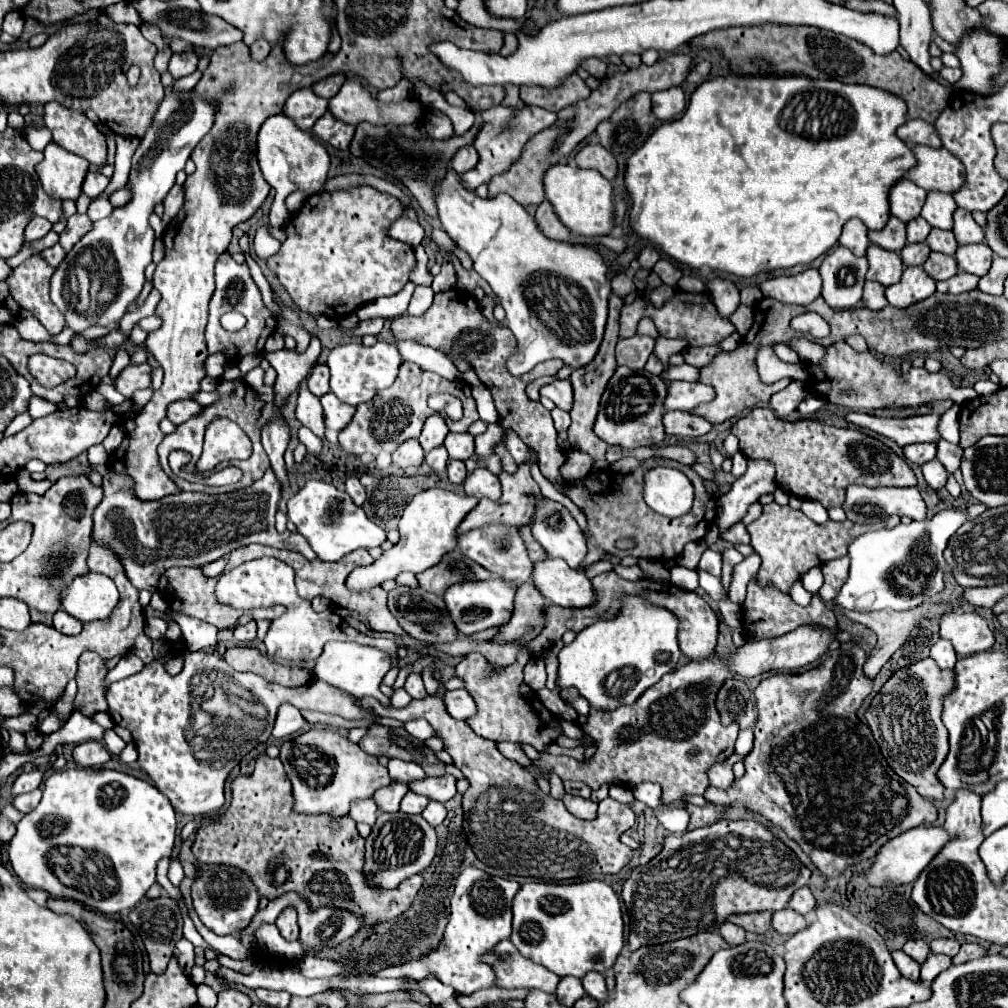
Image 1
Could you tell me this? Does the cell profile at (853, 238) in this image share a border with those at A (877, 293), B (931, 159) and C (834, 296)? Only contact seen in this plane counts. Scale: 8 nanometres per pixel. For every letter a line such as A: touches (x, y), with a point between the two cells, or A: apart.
A: apart
B: apart
C: touches (852, 251)

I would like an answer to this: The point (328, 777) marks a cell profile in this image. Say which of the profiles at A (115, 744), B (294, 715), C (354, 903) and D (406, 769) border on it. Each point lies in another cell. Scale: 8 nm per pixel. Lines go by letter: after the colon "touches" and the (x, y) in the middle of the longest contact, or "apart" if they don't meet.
A: apart
B: touches (294, 735)
C: touches (292, 797)
D: touches (388, 774)

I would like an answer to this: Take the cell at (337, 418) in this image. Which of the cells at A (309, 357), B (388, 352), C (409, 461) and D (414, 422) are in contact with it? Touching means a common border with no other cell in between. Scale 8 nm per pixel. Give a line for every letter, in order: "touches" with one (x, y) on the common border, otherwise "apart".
A: apart
B: touches (340, 399)
C: apart
D: touches (349, 421)

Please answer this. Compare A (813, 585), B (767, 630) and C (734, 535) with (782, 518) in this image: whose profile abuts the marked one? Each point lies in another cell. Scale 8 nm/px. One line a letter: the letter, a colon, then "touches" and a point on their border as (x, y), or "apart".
A: touches (808, 570)
B: touches (771, 584)
C: touches (748, 533)

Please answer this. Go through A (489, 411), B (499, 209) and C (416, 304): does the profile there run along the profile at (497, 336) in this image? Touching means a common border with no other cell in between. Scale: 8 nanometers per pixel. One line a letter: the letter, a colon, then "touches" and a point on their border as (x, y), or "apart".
A: touches (494, 400)
B: touches (515, 353)
C: touches (424, 312)

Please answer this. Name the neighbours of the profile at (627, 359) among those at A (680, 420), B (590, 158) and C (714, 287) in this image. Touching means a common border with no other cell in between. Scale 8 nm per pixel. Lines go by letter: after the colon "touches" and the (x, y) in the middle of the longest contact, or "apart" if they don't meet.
A: apart
B: apart
C: apart

